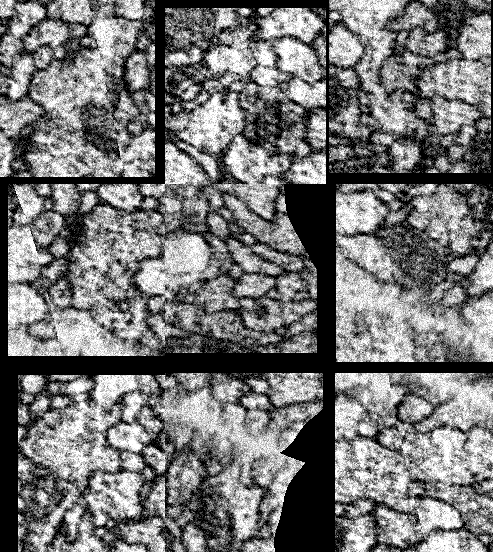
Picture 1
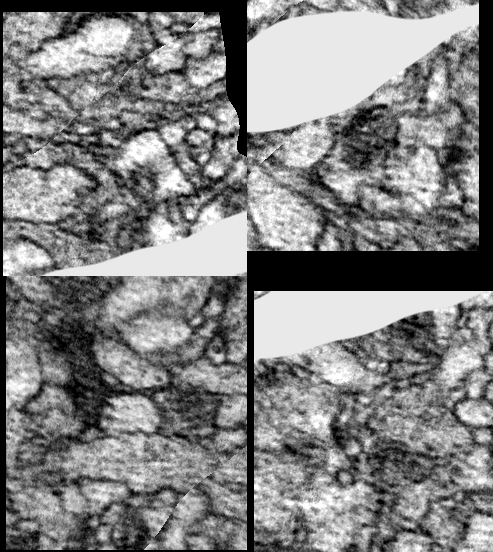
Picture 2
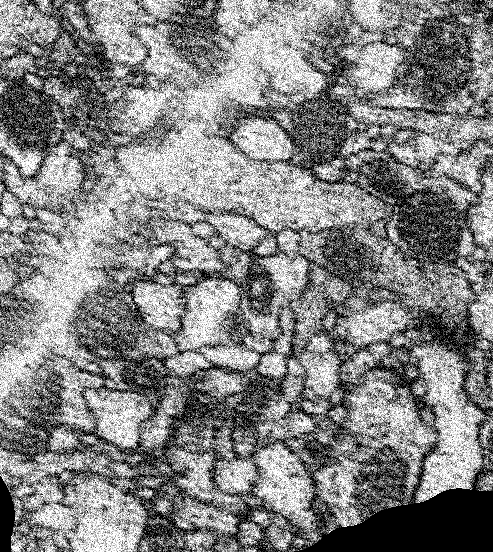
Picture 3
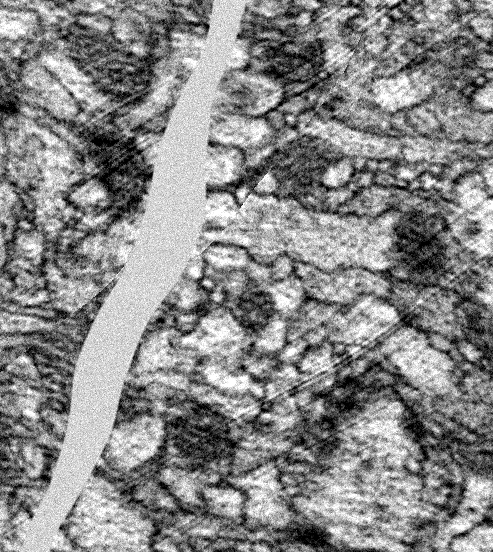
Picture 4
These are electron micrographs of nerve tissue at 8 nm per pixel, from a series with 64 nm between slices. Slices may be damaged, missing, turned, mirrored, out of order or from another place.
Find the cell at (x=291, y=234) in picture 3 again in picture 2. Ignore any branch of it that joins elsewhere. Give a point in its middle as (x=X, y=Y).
(x=164, y=498)

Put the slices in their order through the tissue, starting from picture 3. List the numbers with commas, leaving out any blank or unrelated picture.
3, 4, 2, 1

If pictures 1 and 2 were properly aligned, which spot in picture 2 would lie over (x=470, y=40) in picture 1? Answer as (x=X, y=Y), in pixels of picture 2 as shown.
(x=111, y=418)

